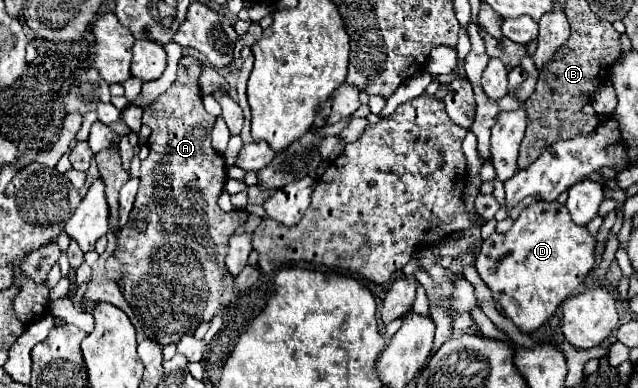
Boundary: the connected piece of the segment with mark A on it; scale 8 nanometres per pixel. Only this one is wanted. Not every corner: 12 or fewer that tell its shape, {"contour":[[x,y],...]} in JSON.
{"contour":[[195,57],[143,111],[139,193],[107,275],[167,345],[233,295]]}

